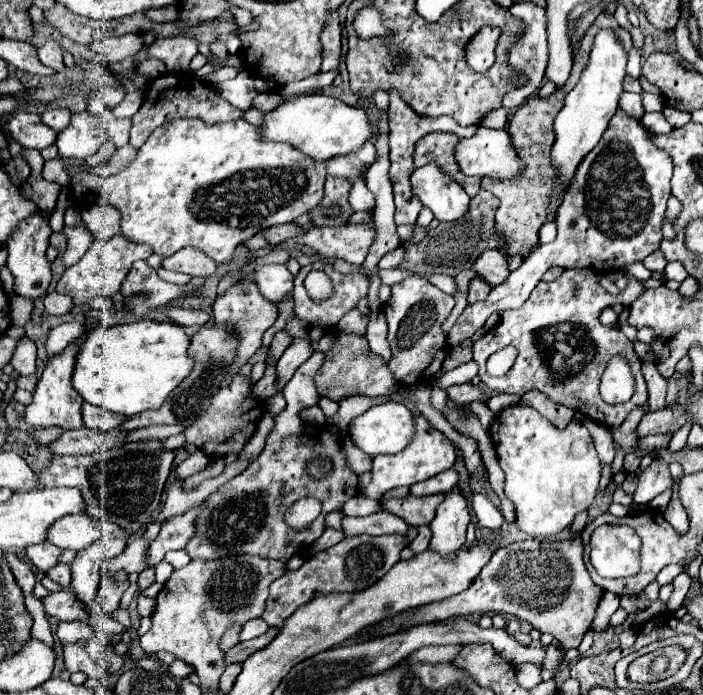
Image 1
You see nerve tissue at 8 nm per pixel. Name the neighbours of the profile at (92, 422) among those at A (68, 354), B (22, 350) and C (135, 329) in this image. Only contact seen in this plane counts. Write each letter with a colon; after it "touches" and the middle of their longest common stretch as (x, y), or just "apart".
A: touches (81, 414)
B: apart
C: touches (106, 409)

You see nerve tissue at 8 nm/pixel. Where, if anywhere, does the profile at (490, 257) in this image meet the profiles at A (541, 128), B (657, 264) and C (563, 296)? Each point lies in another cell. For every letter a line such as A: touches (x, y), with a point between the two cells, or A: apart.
A: touches (504, 253)
B: apart
C: apart

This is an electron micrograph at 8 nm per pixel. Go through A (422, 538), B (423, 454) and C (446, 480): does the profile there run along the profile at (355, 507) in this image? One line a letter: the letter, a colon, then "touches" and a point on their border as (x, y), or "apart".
A: apart
B: touches (370, 497)
C: apart

